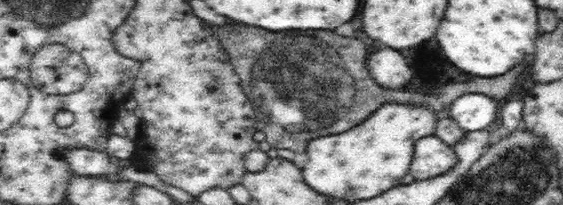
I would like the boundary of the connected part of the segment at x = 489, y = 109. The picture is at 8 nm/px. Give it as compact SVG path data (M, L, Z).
M469 93L453 101L449 109L451 119L459 126L459 129L466 132L479 131L491 126L496 119L497 103L487 95Z

